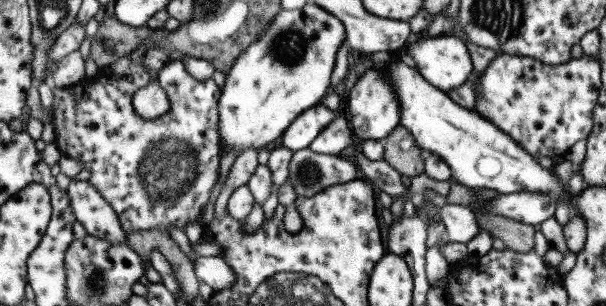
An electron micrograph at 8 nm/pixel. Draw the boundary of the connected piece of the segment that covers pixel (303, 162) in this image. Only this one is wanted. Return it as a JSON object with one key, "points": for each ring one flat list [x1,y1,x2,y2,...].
{"points":[[311,147,295,151,289,162,287,182,296,196,314,194,337,184,361,178,358,166,349,158,313,152]]}

